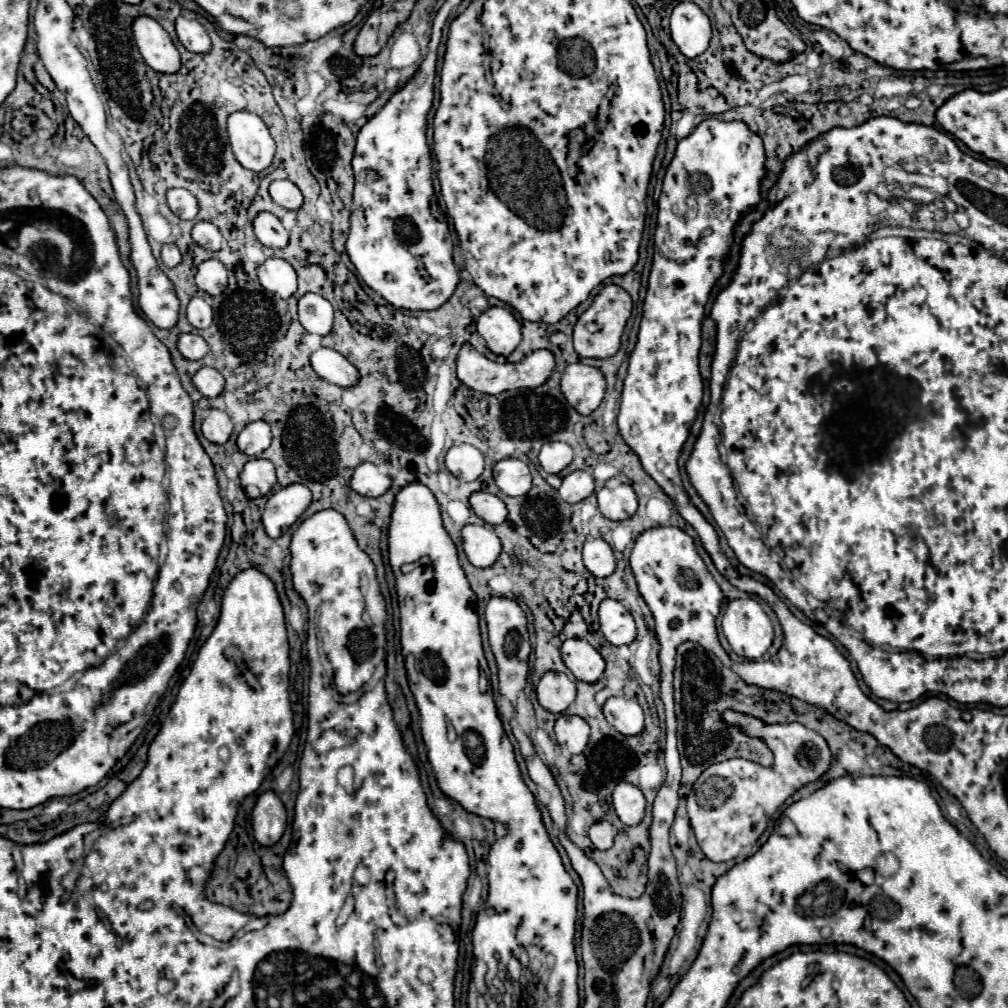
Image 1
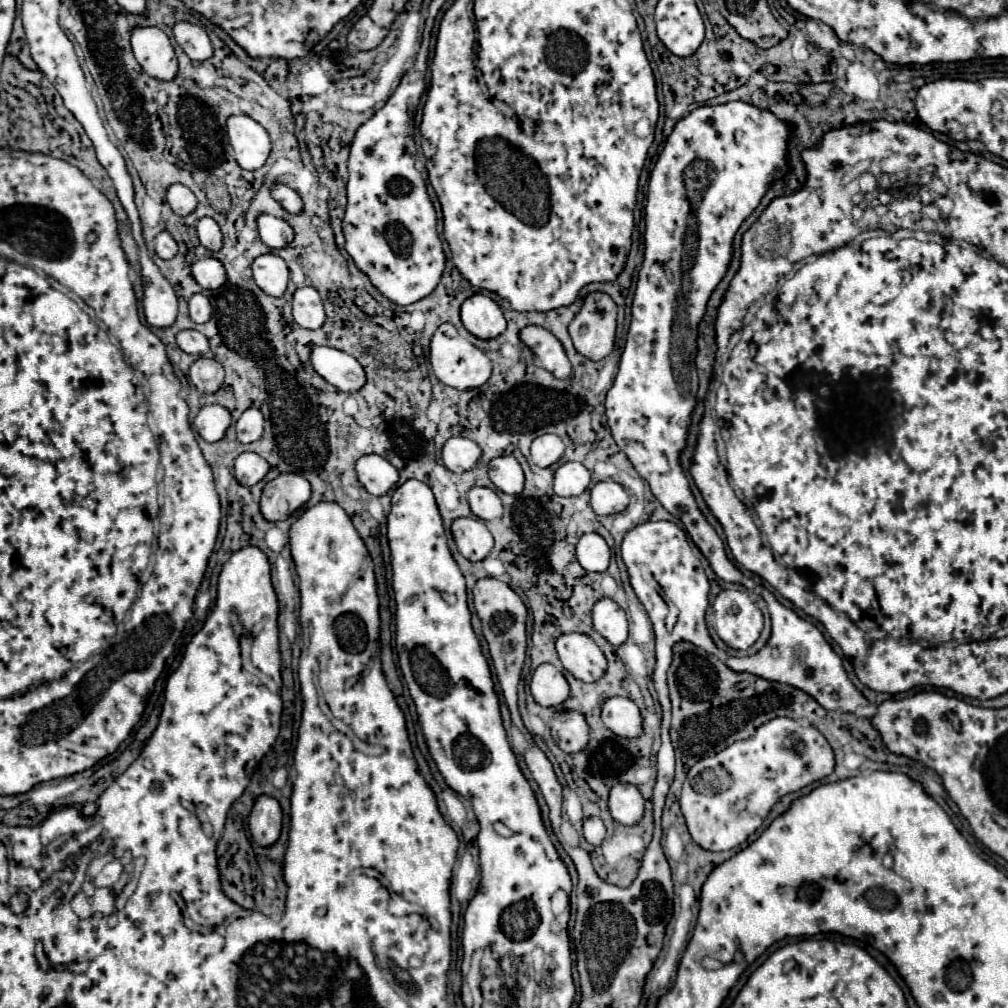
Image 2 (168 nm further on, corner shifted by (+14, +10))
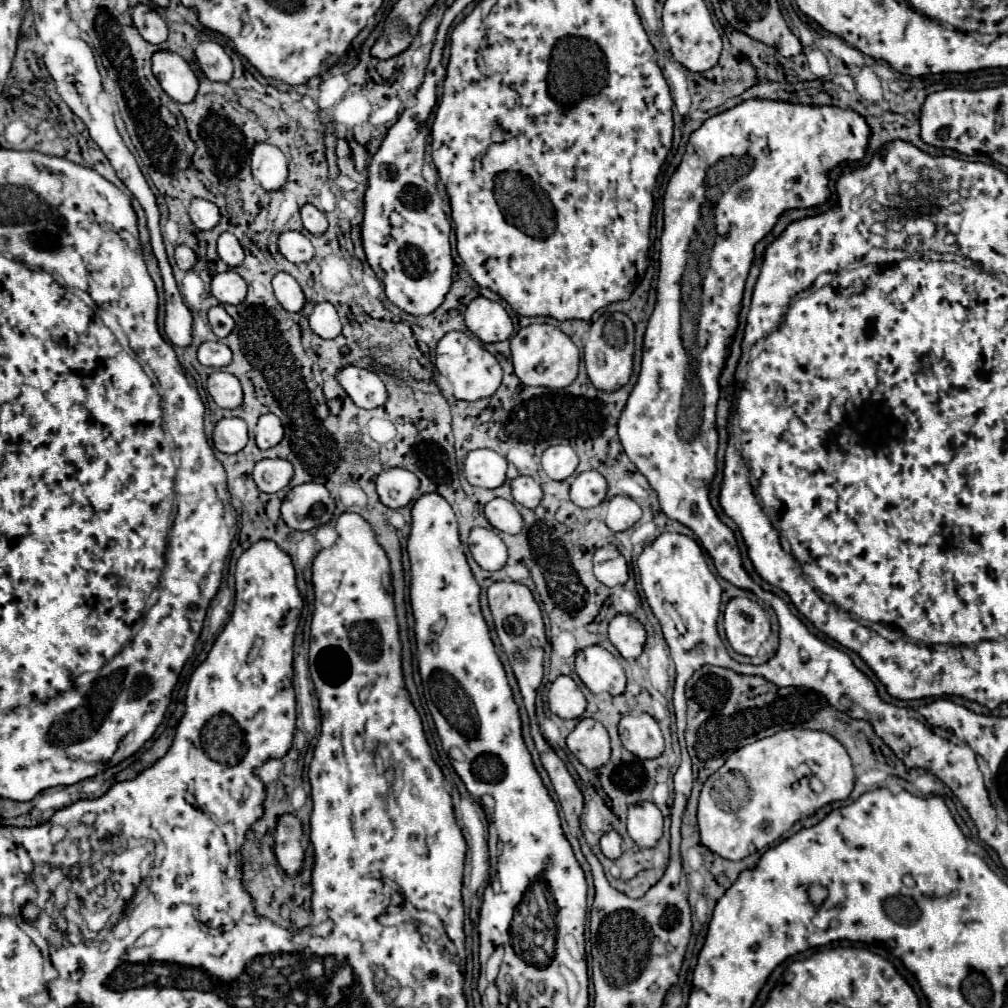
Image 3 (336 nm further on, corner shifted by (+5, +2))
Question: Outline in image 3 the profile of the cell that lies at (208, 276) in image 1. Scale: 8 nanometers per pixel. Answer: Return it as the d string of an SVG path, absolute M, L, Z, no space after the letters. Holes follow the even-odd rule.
M227 270L223 274L215 274L213 276L211 294L221 304L239 304L239 302L243 302L245 294L247 294L247 284L237 272Z

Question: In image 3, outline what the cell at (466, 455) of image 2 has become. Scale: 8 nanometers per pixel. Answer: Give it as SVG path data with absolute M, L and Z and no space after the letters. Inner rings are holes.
M471 450L465 456L463 472L469 484L481 488L497 488L505 480L507 460L493 450Z

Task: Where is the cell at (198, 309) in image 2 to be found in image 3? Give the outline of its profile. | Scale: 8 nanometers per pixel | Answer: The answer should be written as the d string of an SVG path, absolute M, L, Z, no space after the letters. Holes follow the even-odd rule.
M221 304L213 306L209 310L209 324L211 324L211 328L213 328L217 338L225 338L233 330L233 326L235 326L233 318L225 312L225 308Z

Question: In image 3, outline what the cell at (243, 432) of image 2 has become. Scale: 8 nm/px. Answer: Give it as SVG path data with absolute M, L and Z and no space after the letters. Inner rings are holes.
M263 414L255 428L255 442L261 450L279 444L283 438L283 426L275 414Z

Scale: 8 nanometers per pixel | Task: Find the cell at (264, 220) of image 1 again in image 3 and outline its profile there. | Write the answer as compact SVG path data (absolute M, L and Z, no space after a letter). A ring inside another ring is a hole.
M283 232L279 236L279 252L293 264L309 262L313 258L313 246L301 232Z

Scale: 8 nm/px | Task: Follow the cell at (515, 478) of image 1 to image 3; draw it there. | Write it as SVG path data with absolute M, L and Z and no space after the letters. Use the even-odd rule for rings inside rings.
M517 476L511 482L511 494L515 502L523 504L525 508L535 508L541 502L541 486L531 476Z

